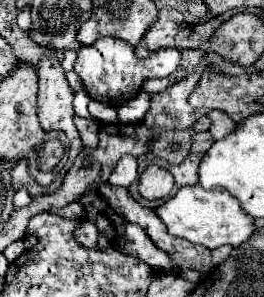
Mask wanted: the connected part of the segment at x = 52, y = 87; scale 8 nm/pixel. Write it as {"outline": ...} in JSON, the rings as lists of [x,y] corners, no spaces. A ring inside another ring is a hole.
{"outline":[[[44,55],[42,61],[38,63],[38,119],[44,129],[60,129],[66,133],[70,141],[70,151],[68,151],[68,165],[66,171],[72,167],[72,161],[78,157],[82,151],[82,139],[78,135],[78,129],[74,127],[74,109],[72,109],[72,95],[74,91],[70,89],[64,69],[60,67],[60,57],[58,55]]]}

